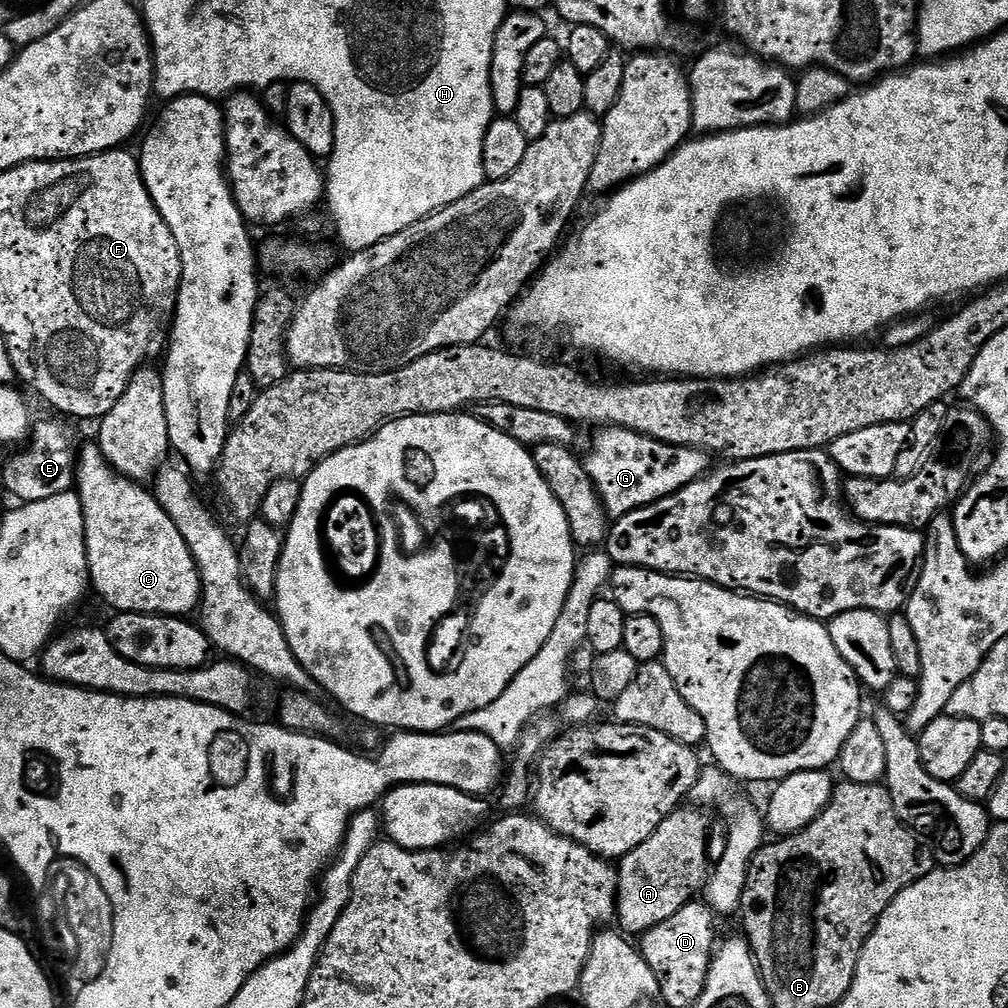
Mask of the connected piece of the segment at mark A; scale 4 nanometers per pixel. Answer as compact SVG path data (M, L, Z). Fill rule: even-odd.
M681 806L676 811L671 812L662 822L662 826L658 826L658 830L654 830L654 834L650 834L650 838L646 838L646 842L642 842L642 846L630 850L630 854L620 857L618 861L618 867L615 869L615 919L618 924L620 920L621 926L619 925L619 927L629 937L639 937L641 934L649 932L654 926L658 926L658 922L666 922L666 918L674 918L674 914L678 914L678 910L682 910L682 906L693 903L695 896L692 895L699 888L701 891L702 885L709 875L708 816L704 813L707 811L700 806L688 807Z

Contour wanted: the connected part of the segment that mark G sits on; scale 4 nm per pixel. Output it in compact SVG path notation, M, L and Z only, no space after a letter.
M600 426L595 429L592 452L583 453L586 474L594 482L600 501L613 521L647 504L658 502L709 471L709 453L698 448L663 444L634 430Z

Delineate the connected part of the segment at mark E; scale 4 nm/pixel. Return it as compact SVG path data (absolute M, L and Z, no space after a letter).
M37 419L30 429L30 439L16 451L20 450L4 464L4 488L16 502L42 502L54 498L54 494L73 491L78 448L72 445L72 432L66 425Z

